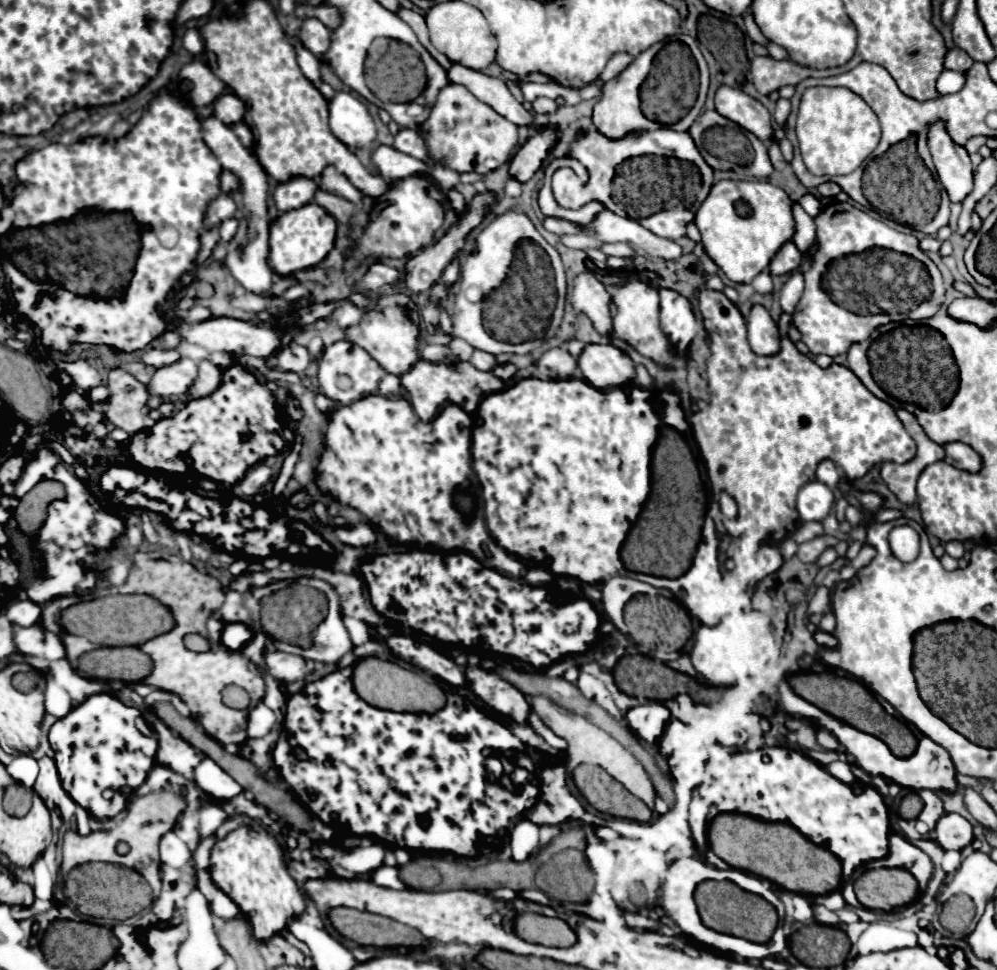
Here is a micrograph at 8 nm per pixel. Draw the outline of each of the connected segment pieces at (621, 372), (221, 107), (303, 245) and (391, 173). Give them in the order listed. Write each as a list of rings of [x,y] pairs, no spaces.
[[[587,345],[577,359],[583,377],[599,389],[627,385],[635,379],[635,365],[627,353],[615,345]]]
[[[223,93],[213,103],[213,115],[217,119],[223,119],[223,123],[233,125],[233,123],[237,123],[237,121],[243,119],[243,115],[245,115],[245,103],[237,95],[233,95],[233,93]]]
[[[309,203],[299,209],[281,213],[271,223],[271,237],[269,237],[269,247],[271,247],[269,265],[271,265],[271,269],[275,273],[287,277],[287,275],[293,275],[295,271],[315,267],[333,249],[335,231],[337,231],[337,221],[333,219],[333,215],[329,215],[317,203]]]
[[[379,145],[371,155],[371,163],[381,177],[391,179],[391,181],[403,179],[403,177],[415,175],[415,173],[427,175],[427,165],[423,161],[413,159],[389,145]]]

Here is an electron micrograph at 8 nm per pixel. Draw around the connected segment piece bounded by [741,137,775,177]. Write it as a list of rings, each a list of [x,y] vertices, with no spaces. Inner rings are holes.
[[[755,137],[755,163],[741,169],[743,169],[743,175],[747,177],[769,177],[775,171],[765,143],[761,143],[757,137]]]

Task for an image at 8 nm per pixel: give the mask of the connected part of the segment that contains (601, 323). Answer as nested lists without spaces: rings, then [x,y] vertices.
[[[583,271],[575,277],[571,303],[575,311],[585,313],[593,321],[599,333],[611,335],[611,317],[609,317],[611,297],[605,285],[591,271]]]

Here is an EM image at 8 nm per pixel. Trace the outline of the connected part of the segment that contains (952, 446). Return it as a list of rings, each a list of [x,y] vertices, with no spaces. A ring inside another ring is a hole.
[[[945,443],[945,461],[957,469],[965,469],[965,471],[979,471],[981,469],[981,457],[965,443]]]

